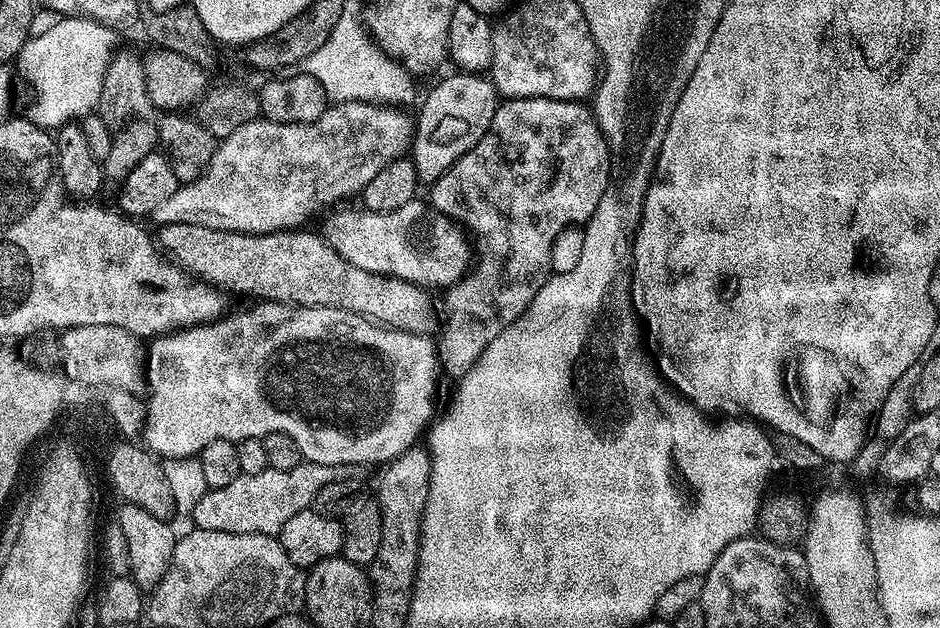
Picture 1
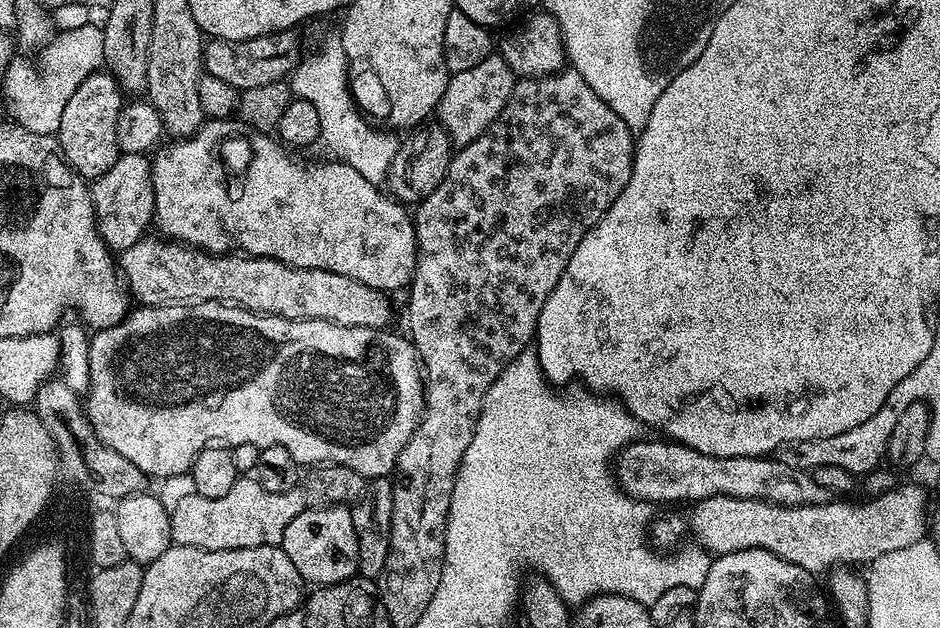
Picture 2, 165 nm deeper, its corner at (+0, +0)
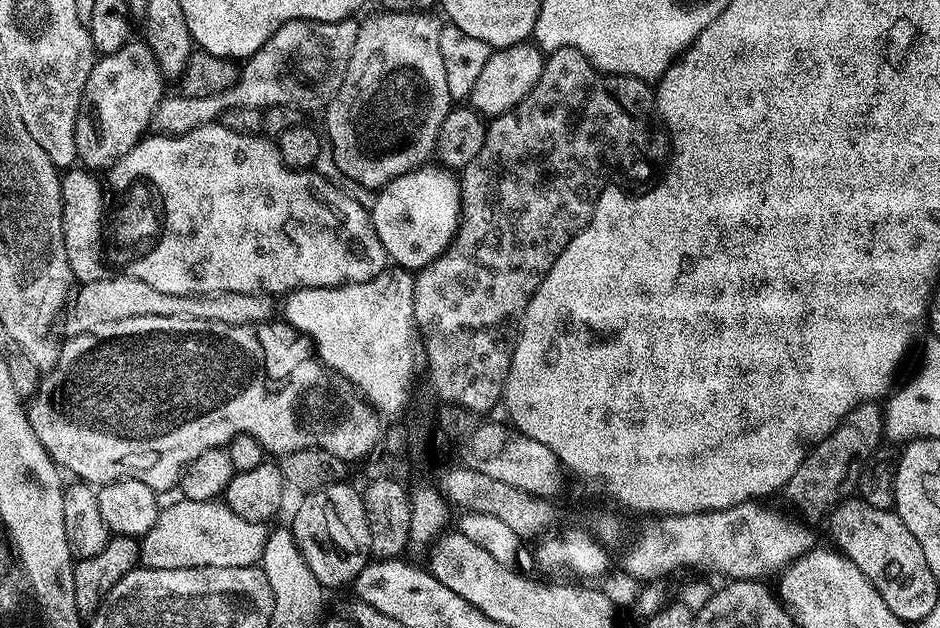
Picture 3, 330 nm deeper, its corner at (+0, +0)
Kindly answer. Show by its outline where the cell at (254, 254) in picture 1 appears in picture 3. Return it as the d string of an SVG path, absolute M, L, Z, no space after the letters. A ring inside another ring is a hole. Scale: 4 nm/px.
M105 274L89 284L81 283L75 289L66 312L68 321L64 324L63 335L80 336L83 332L91 332L93 328L101 328L106 322L118 322L122 318L131 316L189 316L231 324L262 324L273 319L272 300L271 295L261 291L179 296L156 290L154 286L148 286L146 282L134 278L131 274L124 274L124 276Z

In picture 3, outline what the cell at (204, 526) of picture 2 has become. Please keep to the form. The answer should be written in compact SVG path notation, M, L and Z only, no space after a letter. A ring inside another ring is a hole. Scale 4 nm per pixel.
M184 499L176 506L160 510L154 526L140 540L140 564L143 567L158 570L182 570L198 566L225 568L226 566L259 565L264 558L269 533L270 528L267 523L242 518L242 514L236 514L228 504L220 500L194 502Z

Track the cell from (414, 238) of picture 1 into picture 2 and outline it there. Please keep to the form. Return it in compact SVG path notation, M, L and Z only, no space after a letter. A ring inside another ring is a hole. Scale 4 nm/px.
M205 119L203 126L195 134L183 137L179 142L168 142L172 143L168 145L165 143L151 157L152 185L154 186L154 202L156 203L154 224L155 227L160 227L159 235L161 237L172 242L187 244L189 248L198 248L202 252L265 256L271 260L288 264L292 268L330 270L334 274L344 274L346 278L354 278L366 286L377 288L379 292L392 294L395 293L395 288L407 289L416 269L416 225L405 205L391 195L385 194L377 185L366 182L366 178L362 178L362 174L358 174L358 170L354 170L349 164L339 162L307 164L304 160L295 160L291 156L293 153L275 135L267 132L249 131L248 136L224 136L220 140L220 132L226 131L228 126L230 126L228 120Z

